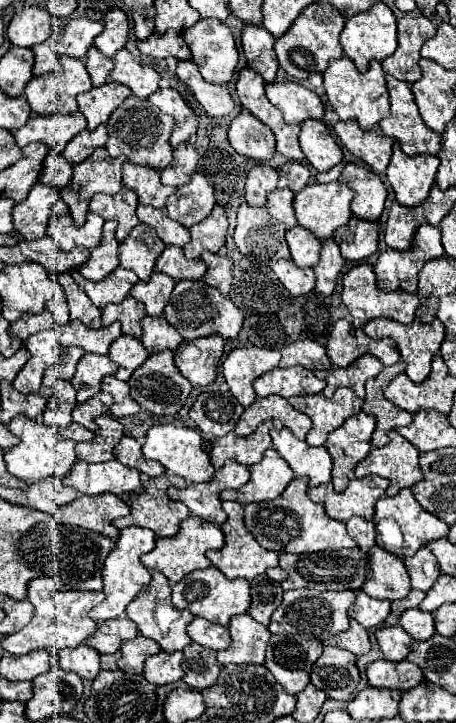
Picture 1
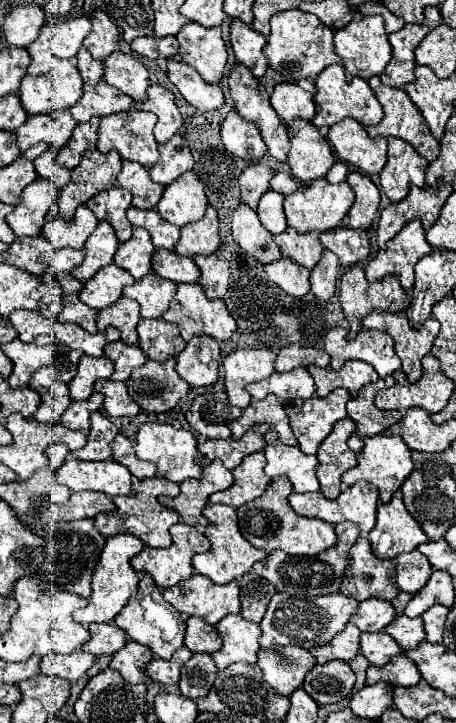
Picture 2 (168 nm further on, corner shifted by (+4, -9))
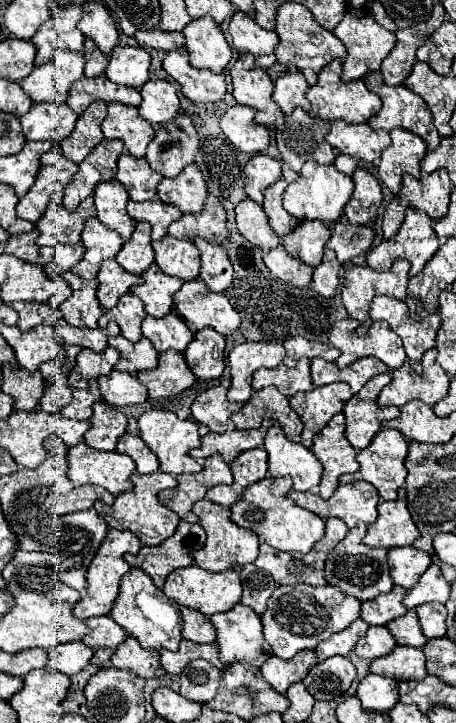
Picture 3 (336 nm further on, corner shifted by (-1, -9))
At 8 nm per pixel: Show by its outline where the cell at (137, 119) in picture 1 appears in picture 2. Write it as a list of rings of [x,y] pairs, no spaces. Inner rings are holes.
[[[128,109],[102,117],[98,127],[98,151],[116,149],[122,159],[136,161],[144,167],[158,163],[158,143],[152,135],[154,115]]]

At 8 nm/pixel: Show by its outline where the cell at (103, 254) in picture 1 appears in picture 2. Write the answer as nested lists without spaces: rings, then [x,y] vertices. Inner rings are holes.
[[[98,221],[94,233],[86,239],[84,243],[84,263],[76,269],[72,269],[72,275],[78,279],[78,281],[88,281],[90,277],[96,275],[96,271],[104,265],[110,265],[112,263],[112,257],[116,253],[116,247],[118,247],[118,239],[114,235],[114,229],[110,227],[110,223],[106,221]]]

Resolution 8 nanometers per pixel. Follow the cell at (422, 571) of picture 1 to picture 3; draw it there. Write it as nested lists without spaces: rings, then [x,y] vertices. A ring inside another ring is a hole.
[[[395,547],[389,551],[391,577],[395,585],[403,589],[415,587],[415,583],[431,563],[433,563],[433,557],[415,547]]]

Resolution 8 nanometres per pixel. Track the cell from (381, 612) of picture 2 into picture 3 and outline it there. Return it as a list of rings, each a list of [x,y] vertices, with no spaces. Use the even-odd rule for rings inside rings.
[[[393,587],[391,593],[383,593],[377,599],[365,601],[361,605],[361,619],[367,625],[377,625],[383,627],[385,623],[399,619],[407,613],[407,609],[403,607],[403,597],[405,597],[405,589],[403,587]]]

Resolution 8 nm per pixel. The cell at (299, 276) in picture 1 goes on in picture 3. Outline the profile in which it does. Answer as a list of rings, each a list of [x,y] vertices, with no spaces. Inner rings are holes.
[[[281,245],[271,249],[265,255],[265,265],[283,283],[289,283],[293,287],[309,287],[311,285],[313,267],[309,267],[309,265],[301,263],[299,259],[291,257]]]

